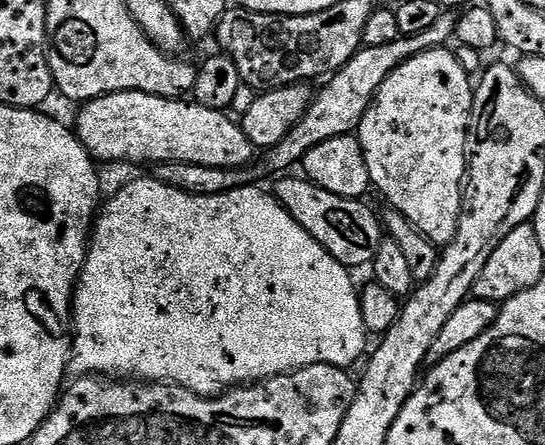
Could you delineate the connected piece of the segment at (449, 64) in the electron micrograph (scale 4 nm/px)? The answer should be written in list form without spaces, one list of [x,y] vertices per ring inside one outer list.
[[[449,47],[430,48],[408,58],[408,62],[388,74],[356,133],[376,192],[378,188],[393,211],[404,214],[420,234],[439,246],[448,245],[456,238],[462,217],[464,181],[468,176],[468,129],[473,111],[472,76],[460,66]]]

